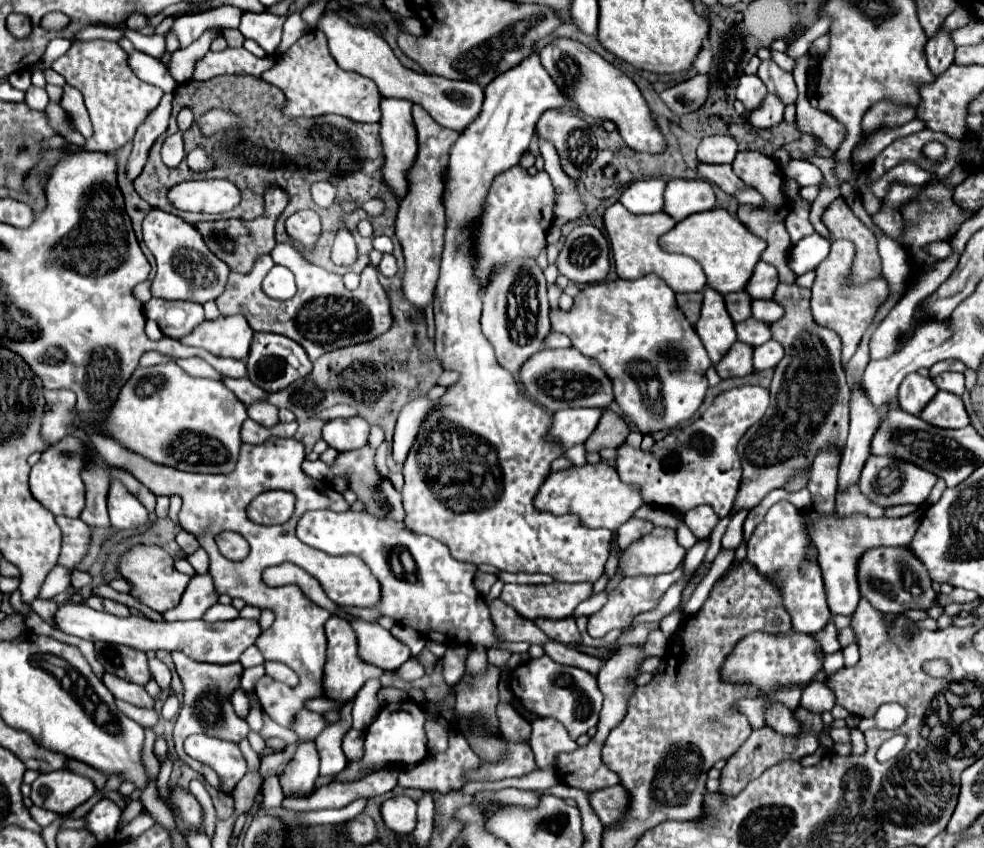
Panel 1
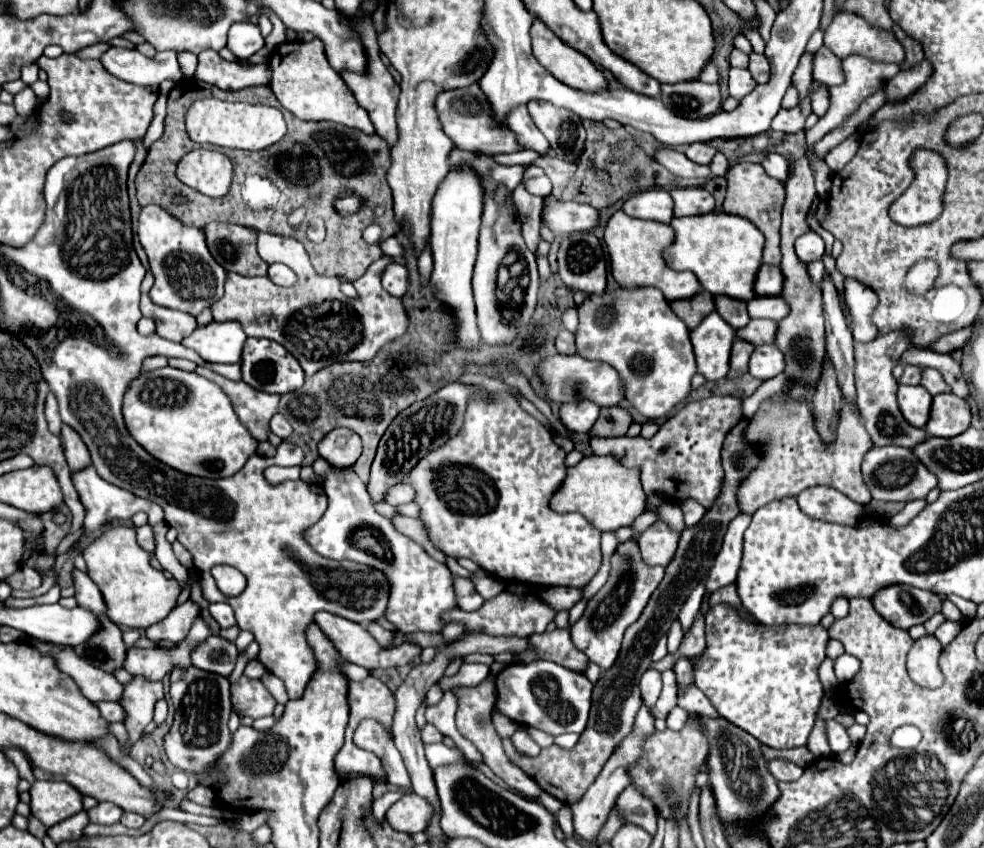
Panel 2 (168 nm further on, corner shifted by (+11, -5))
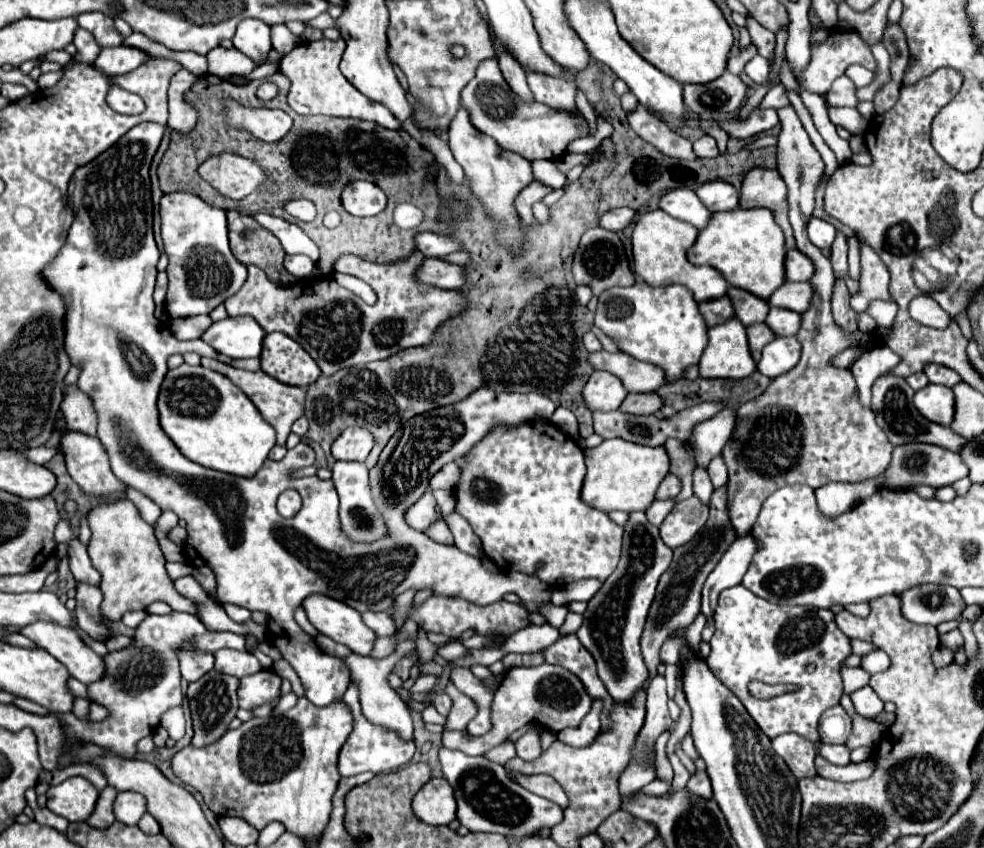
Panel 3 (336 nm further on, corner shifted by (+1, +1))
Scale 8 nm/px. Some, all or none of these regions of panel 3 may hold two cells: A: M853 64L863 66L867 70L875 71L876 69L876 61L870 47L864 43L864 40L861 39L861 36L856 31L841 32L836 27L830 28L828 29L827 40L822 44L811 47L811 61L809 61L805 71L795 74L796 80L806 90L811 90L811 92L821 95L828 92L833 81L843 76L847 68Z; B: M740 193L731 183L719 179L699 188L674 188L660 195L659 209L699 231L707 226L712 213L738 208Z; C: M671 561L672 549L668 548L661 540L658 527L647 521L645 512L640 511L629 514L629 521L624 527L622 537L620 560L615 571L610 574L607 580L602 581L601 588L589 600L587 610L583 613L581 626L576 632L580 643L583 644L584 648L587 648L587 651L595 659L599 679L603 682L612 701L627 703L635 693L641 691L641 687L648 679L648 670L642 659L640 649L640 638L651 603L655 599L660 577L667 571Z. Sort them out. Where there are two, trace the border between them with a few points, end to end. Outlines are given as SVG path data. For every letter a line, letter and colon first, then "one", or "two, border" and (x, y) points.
A: one
B: two, border (694, 190), (698, 200), (711, 213)
C: one

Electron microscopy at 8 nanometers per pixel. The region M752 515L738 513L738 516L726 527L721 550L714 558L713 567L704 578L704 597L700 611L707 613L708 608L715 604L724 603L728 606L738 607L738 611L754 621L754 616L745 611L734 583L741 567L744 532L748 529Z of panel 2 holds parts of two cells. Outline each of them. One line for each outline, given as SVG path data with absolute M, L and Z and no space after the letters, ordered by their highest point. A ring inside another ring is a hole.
M738 513L738 516L726 527L724 539L722 539L721 550L714 558L713 567L704 578L704 597L700 605L700 611L707 613L710 595L724 586L734 584L741 567L744 532L748 529L752 515Z
M730 584L729 586L724 586L724 588L720 588L716 590L716 592L711 593L709 606L713 606L715 604L724 603L728 606L738 607L738 611L742 613L744 616L748 617L754 621L754 616L748 614L745 611L745 607L741 605L740 598L737 594L737 589L734 584Z

